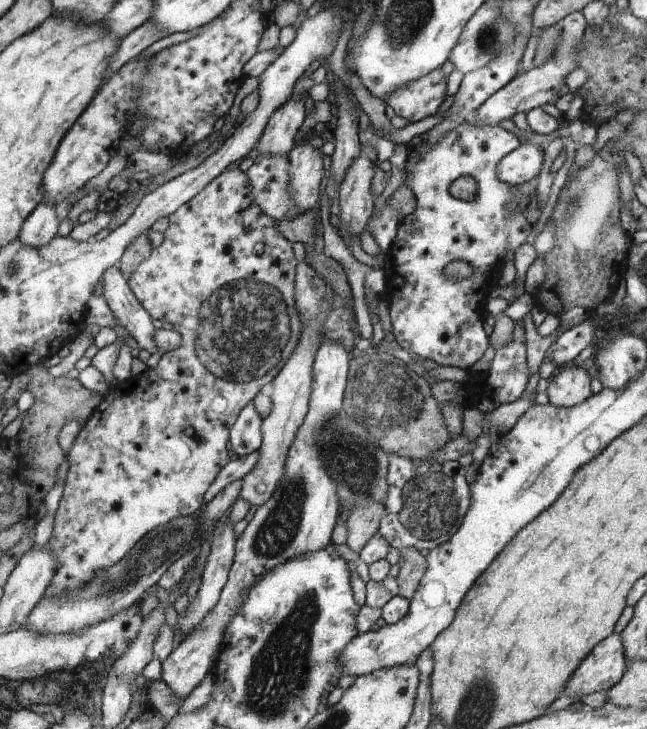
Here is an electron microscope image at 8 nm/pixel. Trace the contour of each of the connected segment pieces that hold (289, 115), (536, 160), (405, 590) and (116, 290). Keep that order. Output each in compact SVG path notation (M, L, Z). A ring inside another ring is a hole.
M319 65L307 76L302 76L294 86L292 97L280 106L271 116L265 132L258 142L256 153L268 155L287 155L301 142L300 131L307 112L305 112L305 98L313 86L327 82L325 66Z
M526 141L519 148L510 150L499 163L499 176L509 184L522 185L542 175L545 152L541 147Z
M418 548L400 549L401 556L398 561L399 574L397 575L400 594L409 600L417 592L418 584L427 572L428 560Z
M119 265L108 268L102 278L103 296L107 299L113 312L121 319L122 325L128 328L131 336L141 348L151 354L161 352L155 340L156 330L153 328L153 317L143 306L129 284Z

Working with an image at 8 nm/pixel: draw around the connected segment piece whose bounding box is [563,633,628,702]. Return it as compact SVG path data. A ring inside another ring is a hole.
M612 634L602 640L593 652L571 675L563 694L577 702L581 696L589 696L599 690L612 689L626 674L628 660L620 634Z

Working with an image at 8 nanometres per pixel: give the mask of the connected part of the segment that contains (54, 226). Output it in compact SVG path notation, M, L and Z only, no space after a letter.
M41 203L23 225L19 239L29 247L49 244L59 234L59 216L57 208L51 203Z

